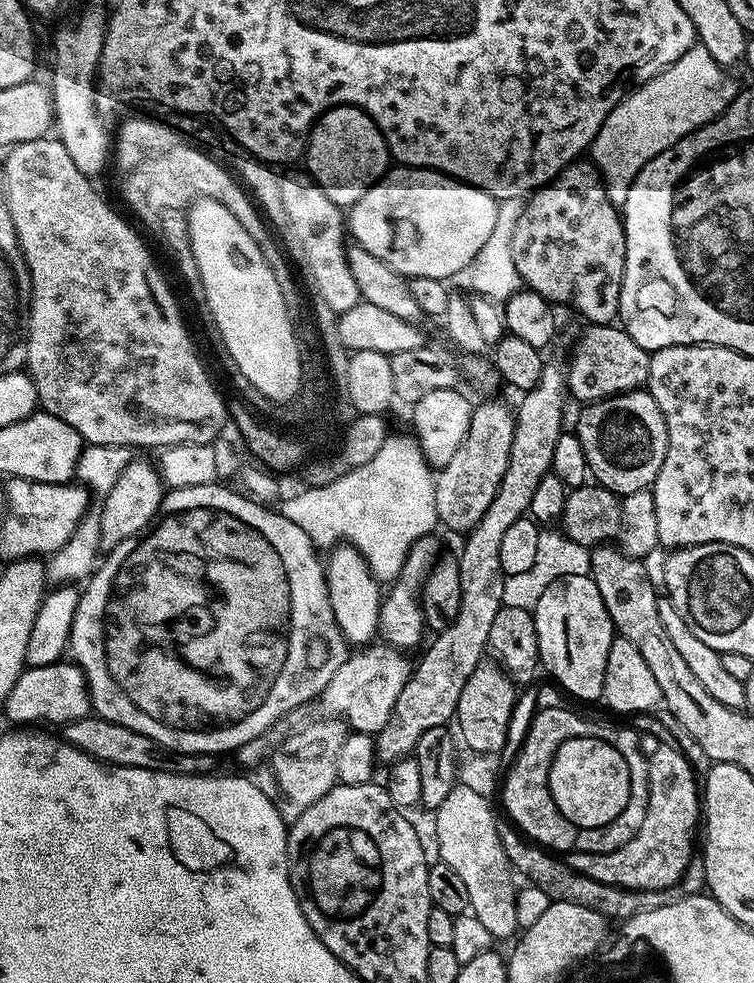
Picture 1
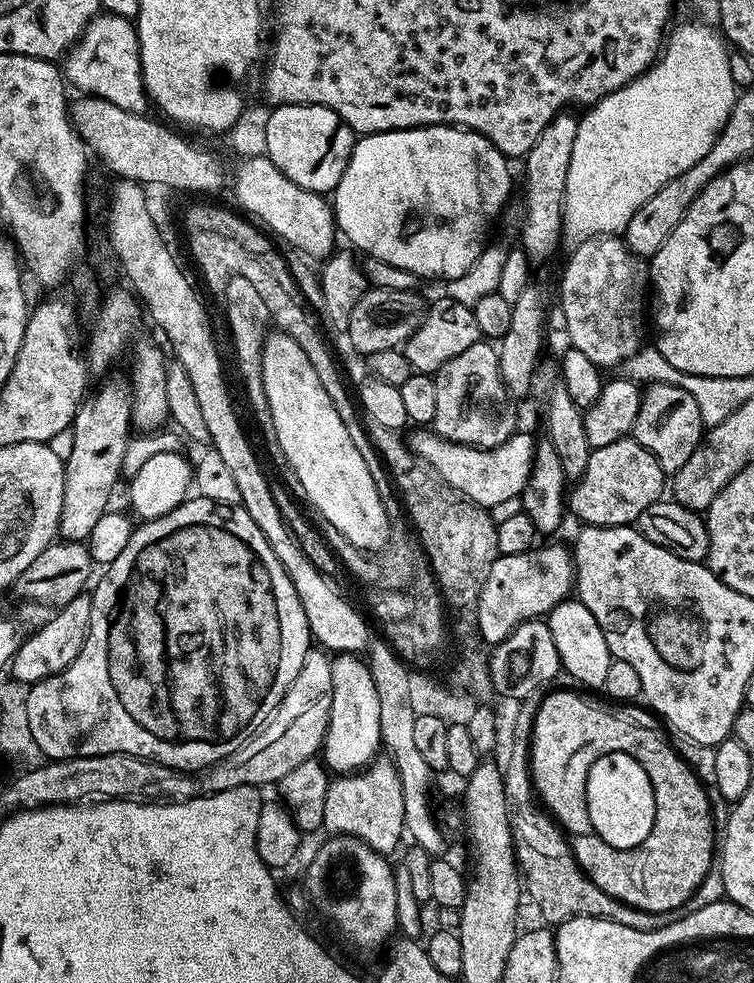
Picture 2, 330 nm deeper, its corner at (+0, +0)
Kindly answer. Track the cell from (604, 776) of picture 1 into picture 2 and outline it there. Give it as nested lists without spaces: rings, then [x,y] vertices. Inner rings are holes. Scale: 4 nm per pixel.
[[[607,753],[594,766],[586,782],[592,831],[610,846],[621,850],[639,848],[655,824],[655,796],[651,778],[630,753]]]

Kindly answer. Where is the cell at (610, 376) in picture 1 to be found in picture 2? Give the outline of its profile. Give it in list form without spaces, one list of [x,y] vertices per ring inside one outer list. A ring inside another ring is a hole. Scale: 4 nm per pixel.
[[[650,384],[643,389],[638,418],[630,436],[646,450],[650,450],[654,458],[658,458],[658,466],[662,466],[665,474],[675,474],[685,465],[686,458],[694,454],[694,450],[704,438],[705,431],[702,414],[694,397],[677,386]]]

